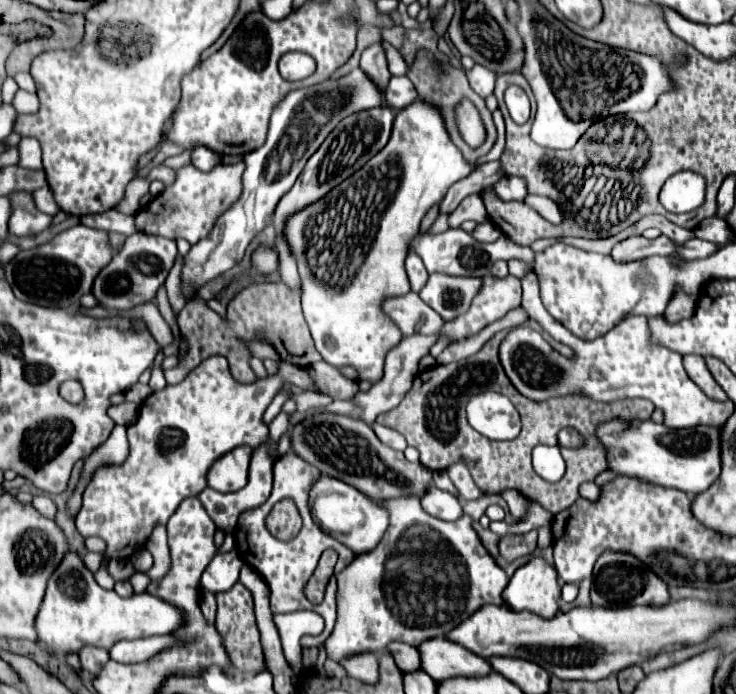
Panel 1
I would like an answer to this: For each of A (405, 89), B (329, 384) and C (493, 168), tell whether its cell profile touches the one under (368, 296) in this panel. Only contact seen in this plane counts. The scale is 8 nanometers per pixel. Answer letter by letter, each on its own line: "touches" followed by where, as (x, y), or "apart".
A: touches (407, 105)
B: touches (329, 363)
C: touches (453, 183)

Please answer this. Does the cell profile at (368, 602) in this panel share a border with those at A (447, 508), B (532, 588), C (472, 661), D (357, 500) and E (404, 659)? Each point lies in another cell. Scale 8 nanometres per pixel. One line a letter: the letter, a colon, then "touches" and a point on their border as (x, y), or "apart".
A: touches (437, 517)
B: touches (502, 591)
C: touches (431, 639)
D: touches (384, 532)
E: touches (401, 641)

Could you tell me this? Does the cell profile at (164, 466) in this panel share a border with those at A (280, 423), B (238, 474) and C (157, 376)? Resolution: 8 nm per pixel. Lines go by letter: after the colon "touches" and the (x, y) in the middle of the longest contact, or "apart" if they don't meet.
A: touches (268, 432)
B: touches (223, 455)
C: touches (160, 389)

